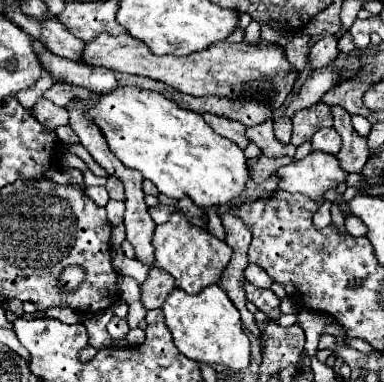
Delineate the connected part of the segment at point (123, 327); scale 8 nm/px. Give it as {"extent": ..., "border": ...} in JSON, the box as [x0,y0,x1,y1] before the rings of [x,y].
{"extent":[107,316,129,339],"border":[[[114,316],[108,323],[107,330],[113,339],[125,339],[125,335],[129,331],[127,319],[119,319],[119,317]]]}

